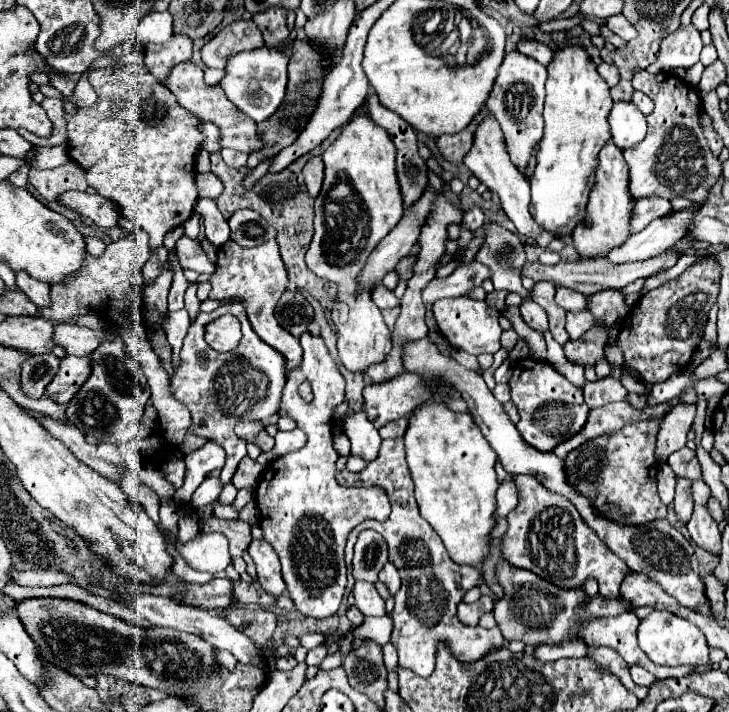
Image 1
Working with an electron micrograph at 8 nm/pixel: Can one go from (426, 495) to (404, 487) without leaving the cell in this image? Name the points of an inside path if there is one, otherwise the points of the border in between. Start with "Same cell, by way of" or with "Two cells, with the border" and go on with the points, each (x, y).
Two cells, with the border (403, 439), (407, 465), (415, 484), (415, 497), (420, 514), (441, 536), (450, 558), (456, 564), (466, 565)

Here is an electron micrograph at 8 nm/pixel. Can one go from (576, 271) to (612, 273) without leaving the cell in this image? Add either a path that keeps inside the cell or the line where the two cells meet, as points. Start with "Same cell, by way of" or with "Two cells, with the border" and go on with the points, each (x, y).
Same cell, by way of (583, 267)

